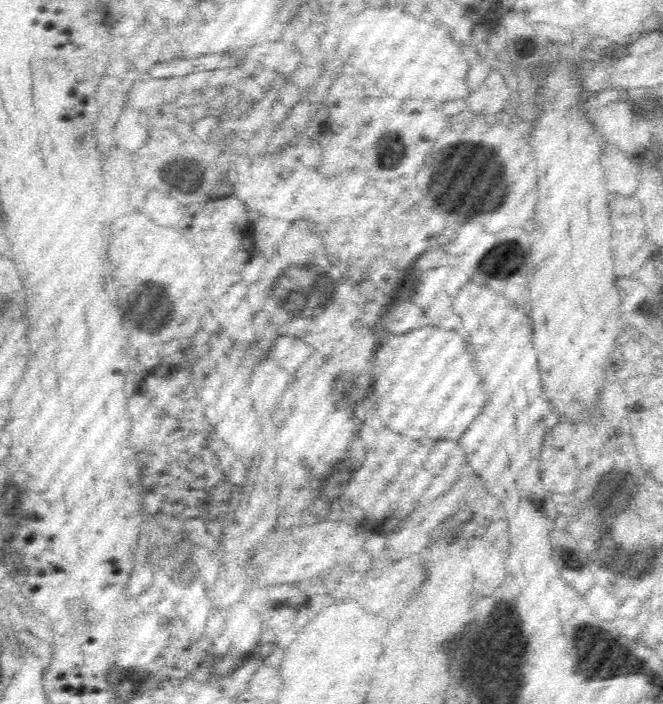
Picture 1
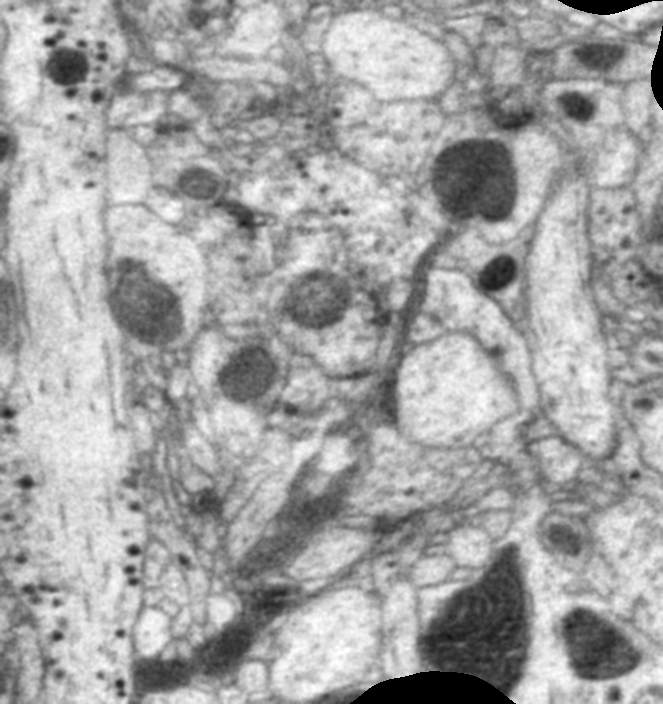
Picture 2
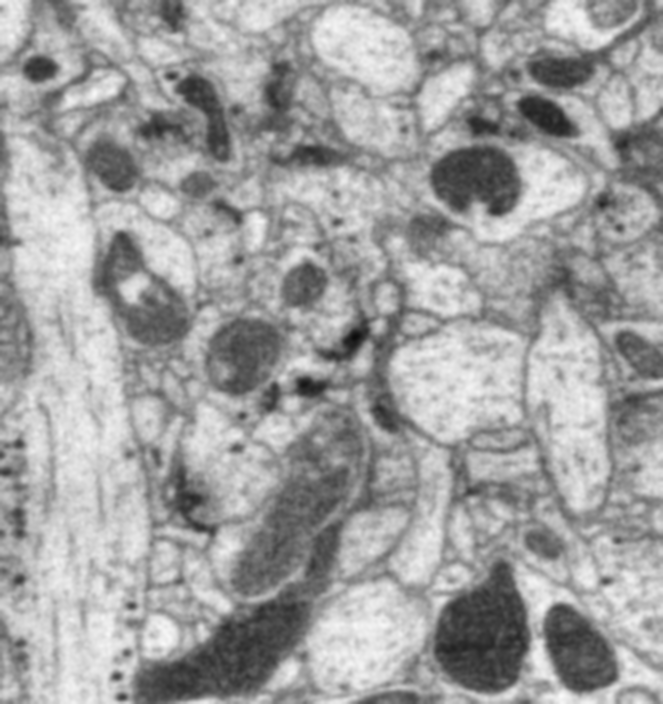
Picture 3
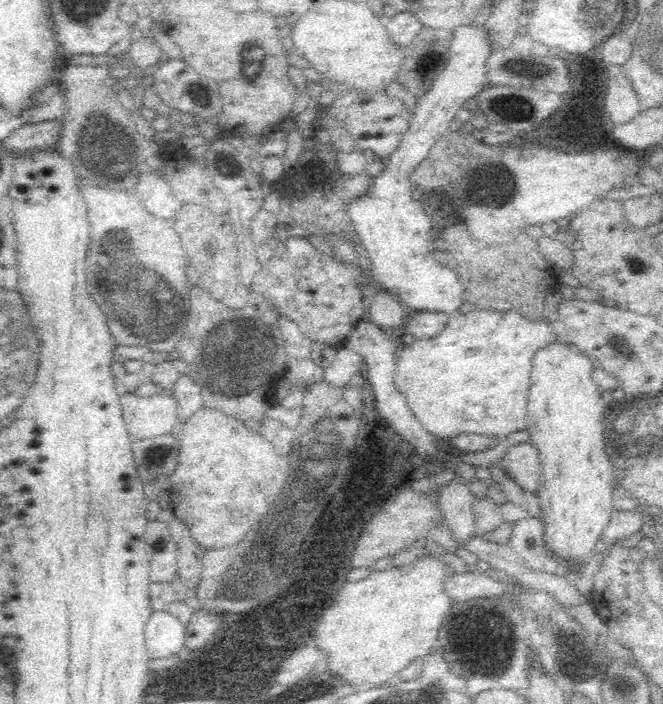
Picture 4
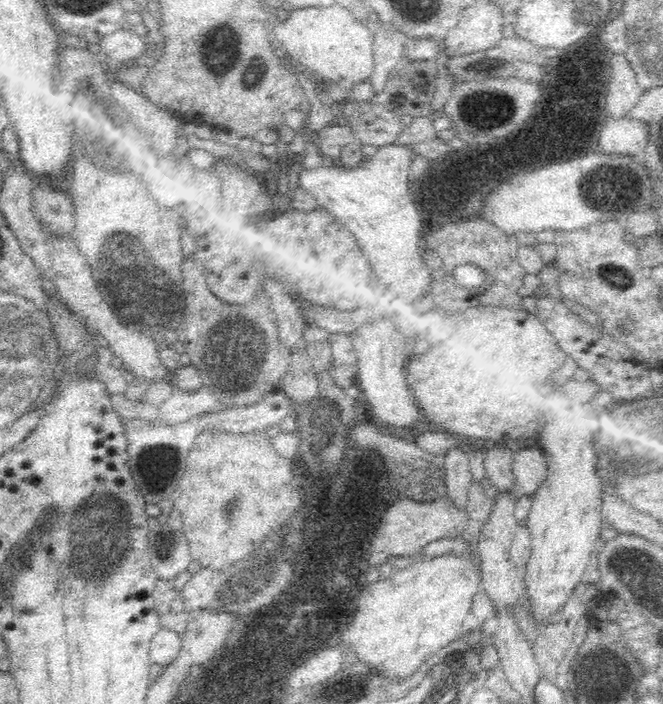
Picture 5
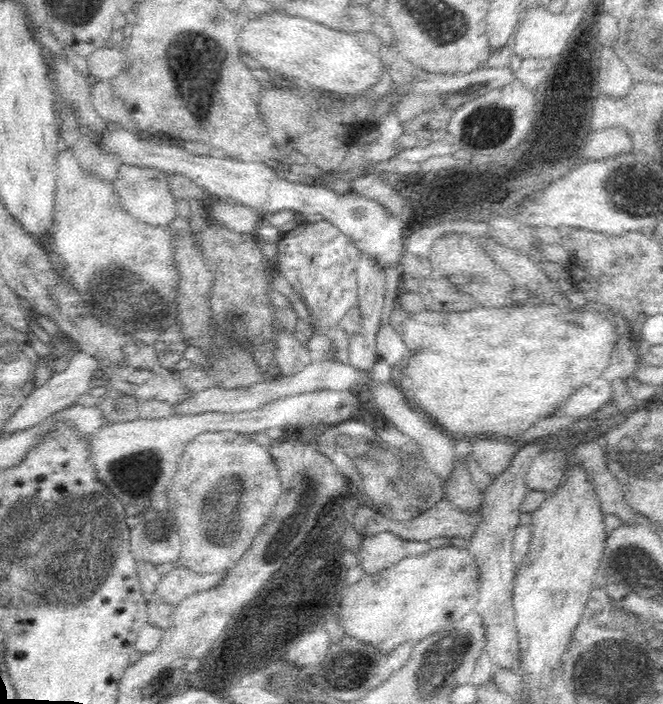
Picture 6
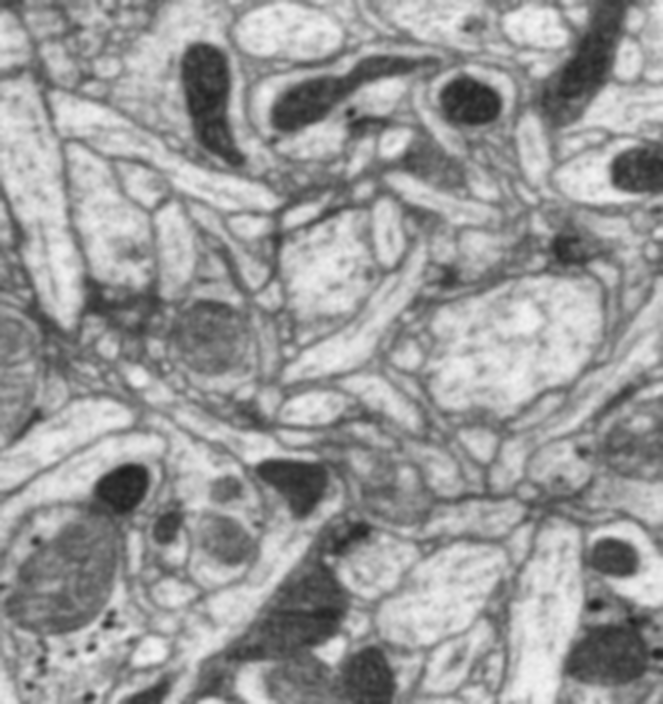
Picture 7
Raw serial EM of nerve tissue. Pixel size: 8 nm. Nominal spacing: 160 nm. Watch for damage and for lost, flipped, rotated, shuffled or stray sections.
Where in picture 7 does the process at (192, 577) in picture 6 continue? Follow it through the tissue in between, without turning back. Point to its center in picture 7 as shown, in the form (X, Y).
(177, 592)

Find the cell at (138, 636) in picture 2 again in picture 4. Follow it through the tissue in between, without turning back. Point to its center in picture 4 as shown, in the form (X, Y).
(165, 634)

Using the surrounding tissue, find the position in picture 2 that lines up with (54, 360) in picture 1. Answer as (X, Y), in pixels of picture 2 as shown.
(47, 351)

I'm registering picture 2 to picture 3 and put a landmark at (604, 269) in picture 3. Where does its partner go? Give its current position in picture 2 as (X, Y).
(590, 278)

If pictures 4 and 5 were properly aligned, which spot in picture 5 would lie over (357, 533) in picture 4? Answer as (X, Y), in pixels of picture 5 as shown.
(366, 537)

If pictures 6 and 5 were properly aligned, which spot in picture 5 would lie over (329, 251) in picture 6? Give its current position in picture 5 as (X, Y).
(324, 237)

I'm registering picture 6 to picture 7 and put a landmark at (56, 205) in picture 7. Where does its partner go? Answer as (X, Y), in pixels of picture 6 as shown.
(48, 227)

